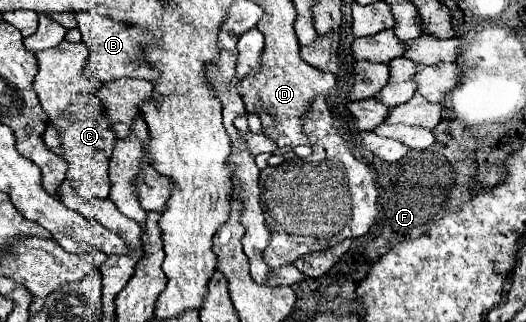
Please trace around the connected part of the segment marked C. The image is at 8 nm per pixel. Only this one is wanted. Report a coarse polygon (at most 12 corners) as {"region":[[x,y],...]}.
{"region":[[88,48],[42,50],[34,90],[58,130],[66,180],[111,200],[116,134],[82,76]]}

